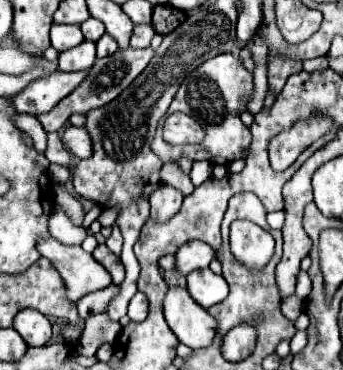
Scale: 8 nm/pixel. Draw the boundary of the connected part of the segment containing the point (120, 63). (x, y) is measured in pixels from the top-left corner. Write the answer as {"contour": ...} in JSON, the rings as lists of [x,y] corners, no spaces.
{"contour":[[[127,48],[127,50],[117,50],[113,56],[95,60],[95,64],[91,66],[91,70],[85,76],[85,80],[69,96],[65,96],[51,112],[39,114],[37,120],[43,124],[45,132],[57,132],[57,130],[61,130],[67,124],[71,114],[87,114],[89,110],[95,110],[95,108],[101,108],[101,106],[109,104],[145,70],[145,66],[149,64],[151,58],[153,58],[153,50],[151,48],[143,48],[143,50]]]}

